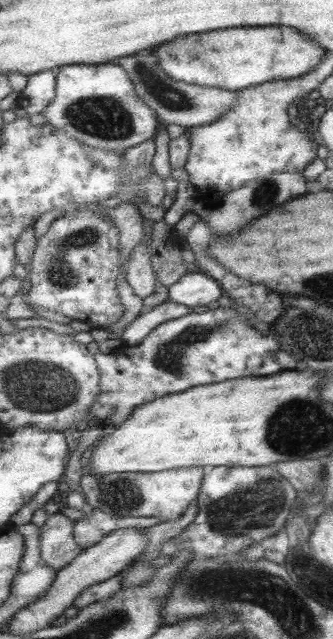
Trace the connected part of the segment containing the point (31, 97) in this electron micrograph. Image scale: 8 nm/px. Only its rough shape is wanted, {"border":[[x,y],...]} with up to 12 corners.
{"border":[[58,71],[30,76],[21,107],[42,114],[58,96]]}

